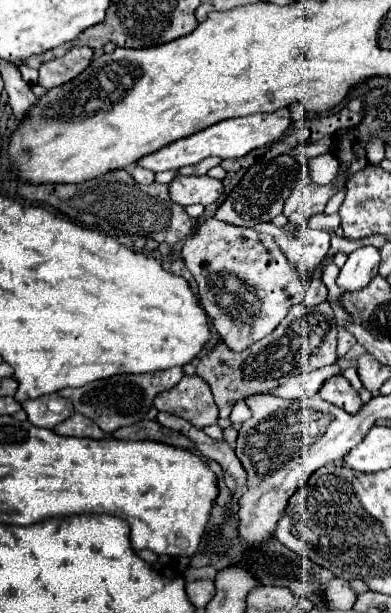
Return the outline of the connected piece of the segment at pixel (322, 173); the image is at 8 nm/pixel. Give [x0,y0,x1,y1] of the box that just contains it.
[307,152,339,184]

